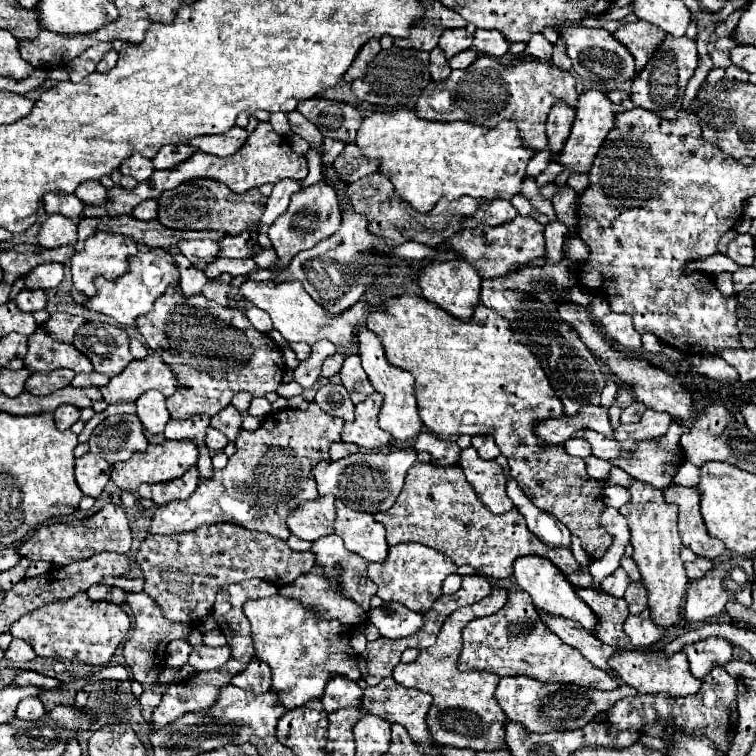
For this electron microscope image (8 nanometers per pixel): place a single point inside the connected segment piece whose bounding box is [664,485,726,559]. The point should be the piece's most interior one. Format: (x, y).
(690, 525)

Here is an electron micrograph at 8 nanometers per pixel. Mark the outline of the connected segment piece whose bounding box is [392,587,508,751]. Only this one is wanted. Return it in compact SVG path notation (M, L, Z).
M494 587L492 595L470 605L454 611L442 625L436 643L424 651L420 651L418 659L414 663L400 663L394 669L394 679L404 687L416 687L420 691L426 691L434 697L434 703L428 711L428 727L432 729L432 737L440 745L452 745L452 747L470 747L470 749L482 749L482 751L498 751L508 749L504 741L504 725L508 721L506 713L500 709L494 691L500 679L492 673L484 671L470 671L462 673L458 671L458 657L462 648L462 629L468 621L494 615L506 605L508 591Z

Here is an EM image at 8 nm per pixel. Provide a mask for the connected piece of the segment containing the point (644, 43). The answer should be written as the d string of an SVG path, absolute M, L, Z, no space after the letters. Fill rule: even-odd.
M636 21L636 23L626 23L618 31L614 31L614 37L626 49L630 49L636 61L636 73L640 73L644 65L650 61L650 57L654 55L654 51L666 39L666 33L660 27L650 25L648 21Z

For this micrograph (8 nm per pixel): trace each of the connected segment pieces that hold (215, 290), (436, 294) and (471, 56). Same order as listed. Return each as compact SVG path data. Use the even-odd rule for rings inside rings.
M208 281L204 287L202 287L202 295L210 301L216 301L218 305L222 307L232 307L230 303L230 285L224 285L224 283L216 283L216 281Z
M430 261L420 269L420 289L424 299L428 299L430 303L436 303L438 307L442 307L446 313L450 313L456 319L462 321L470 321L468 317L472 317L472 311L480 299L480 275L476 273L476 269L472 269L472 265L468 265L466 261Z
M468 49L468 51L462 51L462 53L454 55L452 59L448 59L448 65L450 65L452 69L466 69L466 67L470 67L476 59L478 59L478 53L476 53L474 49Z

